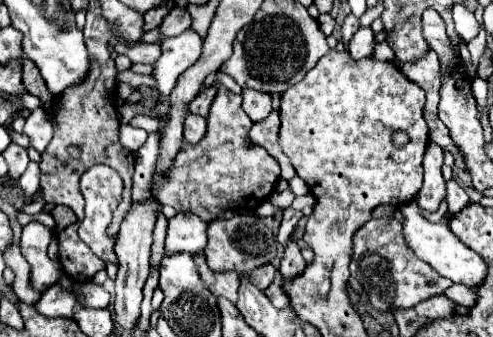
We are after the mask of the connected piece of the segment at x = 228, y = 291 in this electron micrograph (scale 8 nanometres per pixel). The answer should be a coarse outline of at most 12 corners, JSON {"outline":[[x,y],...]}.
{"outline":[[205,255],[193,257],[199,275],[215,297],[237,301],[239,275],[215,273]]}

